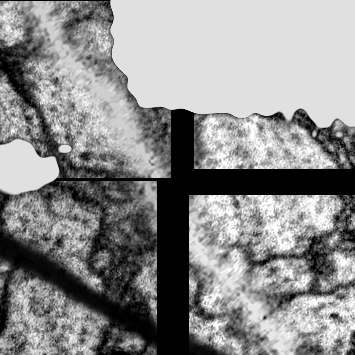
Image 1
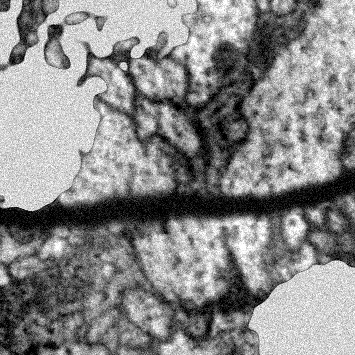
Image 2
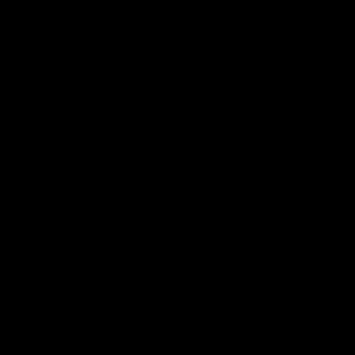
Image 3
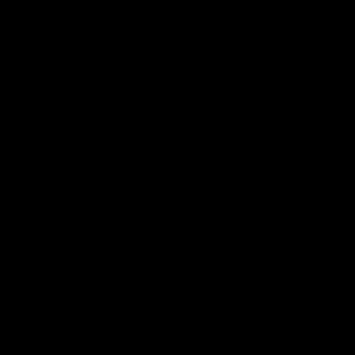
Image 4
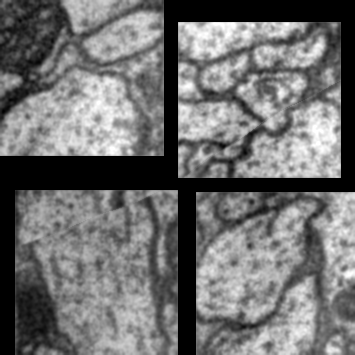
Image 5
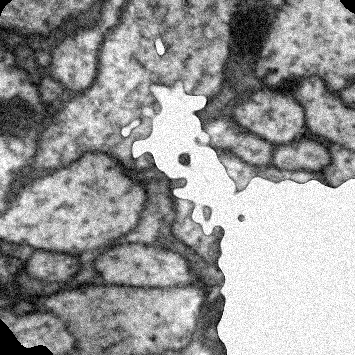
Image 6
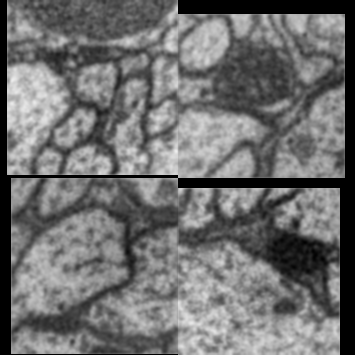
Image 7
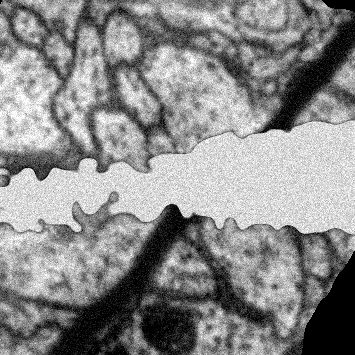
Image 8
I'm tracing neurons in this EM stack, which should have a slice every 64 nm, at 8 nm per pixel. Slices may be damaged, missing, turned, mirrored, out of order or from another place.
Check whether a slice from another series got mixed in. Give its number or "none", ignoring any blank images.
none

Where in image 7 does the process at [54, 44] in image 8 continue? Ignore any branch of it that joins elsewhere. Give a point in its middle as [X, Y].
[157, 120]

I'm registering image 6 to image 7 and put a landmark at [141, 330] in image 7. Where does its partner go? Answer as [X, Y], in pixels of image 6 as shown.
[66, 113]

